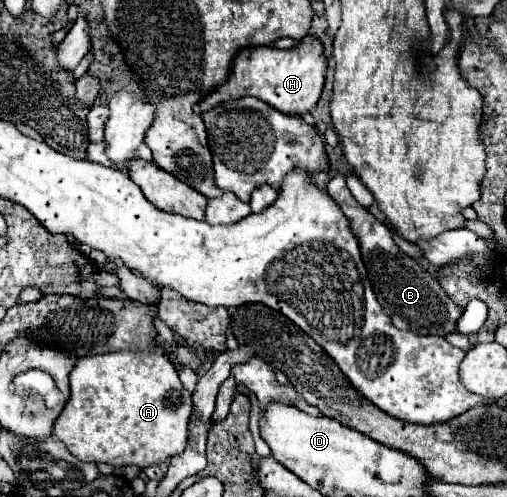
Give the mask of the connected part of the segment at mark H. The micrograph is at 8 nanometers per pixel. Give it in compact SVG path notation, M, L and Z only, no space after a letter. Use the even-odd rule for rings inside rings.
M310 36L302 40L302 46L292 50L278 50L272 46L244 48L234 58L228 82L216 88L206 100L196 104L194 110L198 114L204 114L206 110L212 110L220 102L232 102L244 96L254 96L264 100L268 106L276 108L278 112L290 116L302 116L314 112L318 98L322 94L324 74L326 74L326 58L322 54L322 44Z

